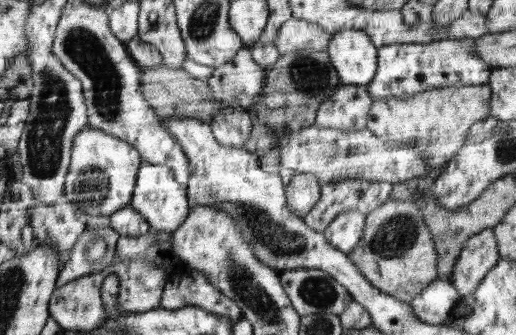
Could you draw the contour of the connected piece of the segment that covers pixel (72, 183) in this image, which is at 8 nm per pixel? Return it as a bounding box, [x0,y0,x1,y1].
[58,125,140,216]

